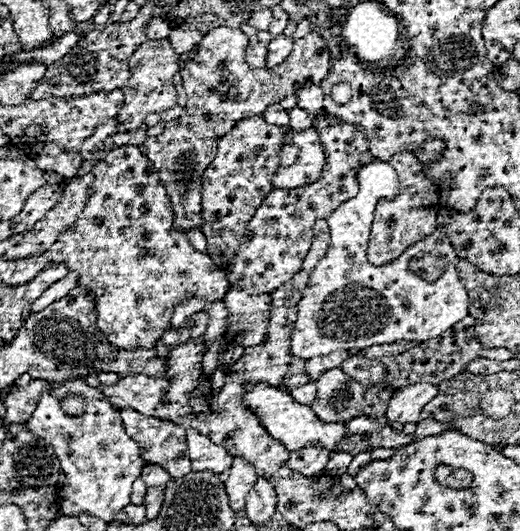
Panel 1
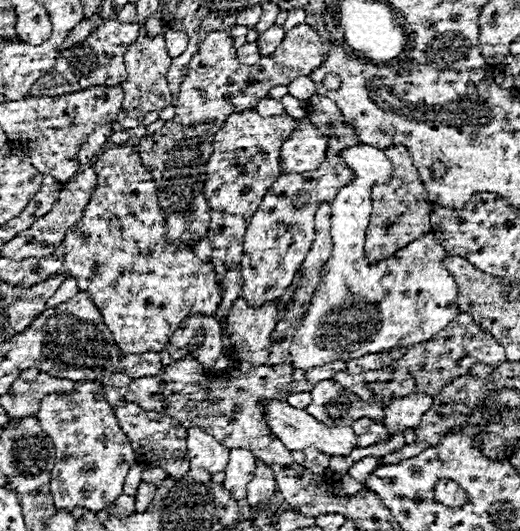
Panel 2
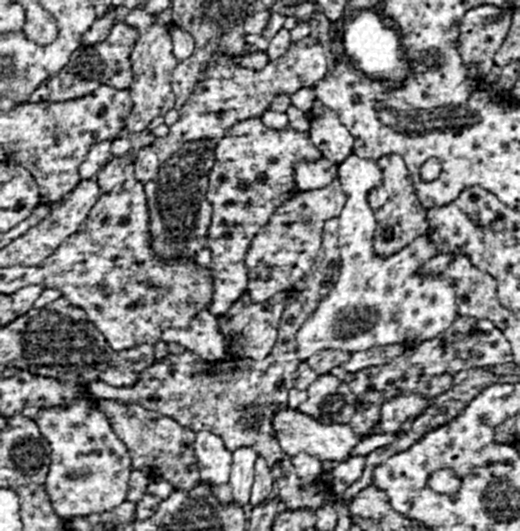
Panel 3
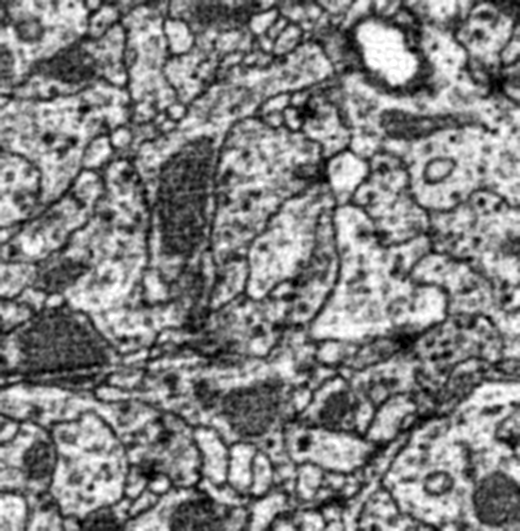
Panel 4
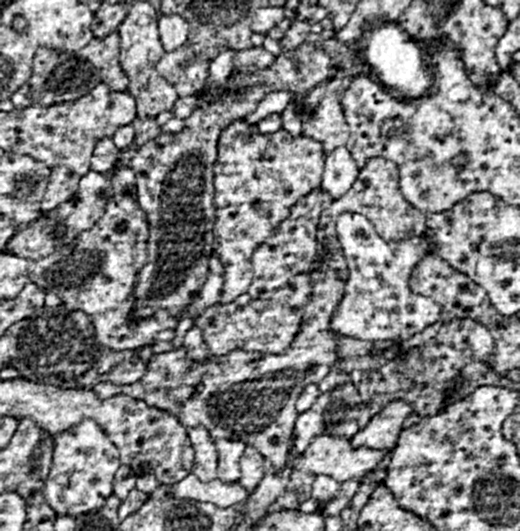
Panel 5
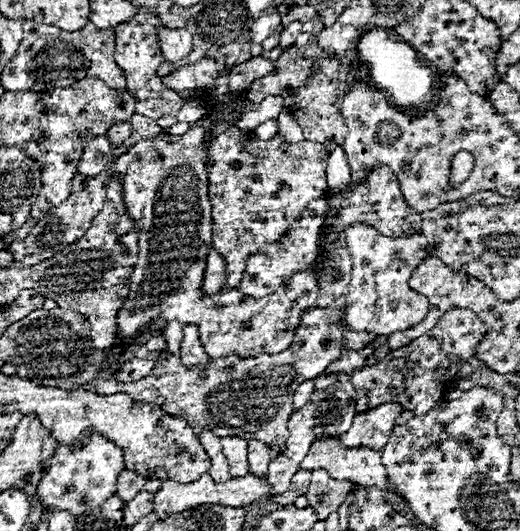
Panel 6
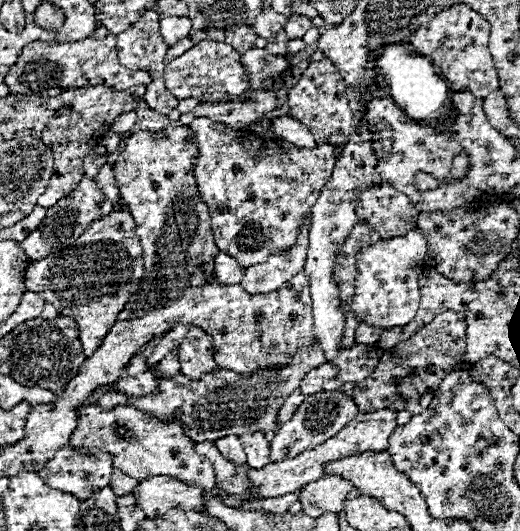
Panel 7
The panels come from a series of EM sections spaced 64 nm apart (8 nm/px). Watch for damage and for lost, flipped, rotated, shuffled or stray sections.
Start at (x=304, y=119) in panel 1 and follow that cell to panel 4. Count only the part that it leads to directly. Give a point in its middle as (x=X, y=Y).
(x=294, y=117)

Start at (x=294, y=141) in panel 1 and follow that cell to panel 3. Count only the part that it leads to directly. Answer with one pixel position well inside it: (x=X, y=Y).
(x=310, y=176)

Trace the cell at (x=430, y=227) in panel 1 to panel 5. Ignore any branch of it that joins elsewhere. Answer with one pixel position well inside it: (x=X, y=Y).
(x=376, y=196)

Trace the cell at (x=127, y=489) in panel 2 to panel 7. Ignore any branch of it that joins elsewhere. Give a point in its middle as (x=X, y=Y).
(x=124, y=485)

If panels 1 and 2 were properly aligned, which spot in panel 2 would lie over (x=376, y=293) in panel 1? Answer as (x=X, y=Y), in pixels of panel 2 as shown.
(x=369, y=300)

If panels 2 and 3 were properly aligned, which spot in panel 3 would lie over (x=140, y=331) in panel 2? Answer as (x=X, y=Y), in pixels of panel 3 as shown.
(x=133, y=325)

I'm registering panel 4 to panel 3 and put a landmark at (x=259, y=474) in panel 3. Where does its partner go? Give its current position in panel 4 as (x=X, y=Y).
(x=261, y=474)

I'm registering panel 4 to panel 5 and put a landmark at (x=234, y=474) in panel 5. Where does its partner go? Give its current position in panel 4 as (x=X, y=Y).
(x=244, y=476)

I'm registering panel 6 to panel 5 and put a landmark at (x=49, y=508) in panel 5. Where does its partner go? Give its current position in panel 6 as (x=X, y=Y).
(x=48, y=511)

